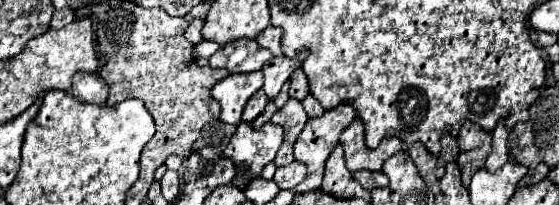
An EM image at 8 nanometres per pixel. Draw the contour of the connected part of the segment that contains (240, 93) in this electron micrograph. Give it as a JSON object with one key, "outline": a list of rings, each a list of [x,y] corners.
{"outline":[[[262,72],[230,74],[212,88],[212,98],[220,104],[220,120],[228,124],[240,124],[242,110],[248,98],[264,84]]]}

